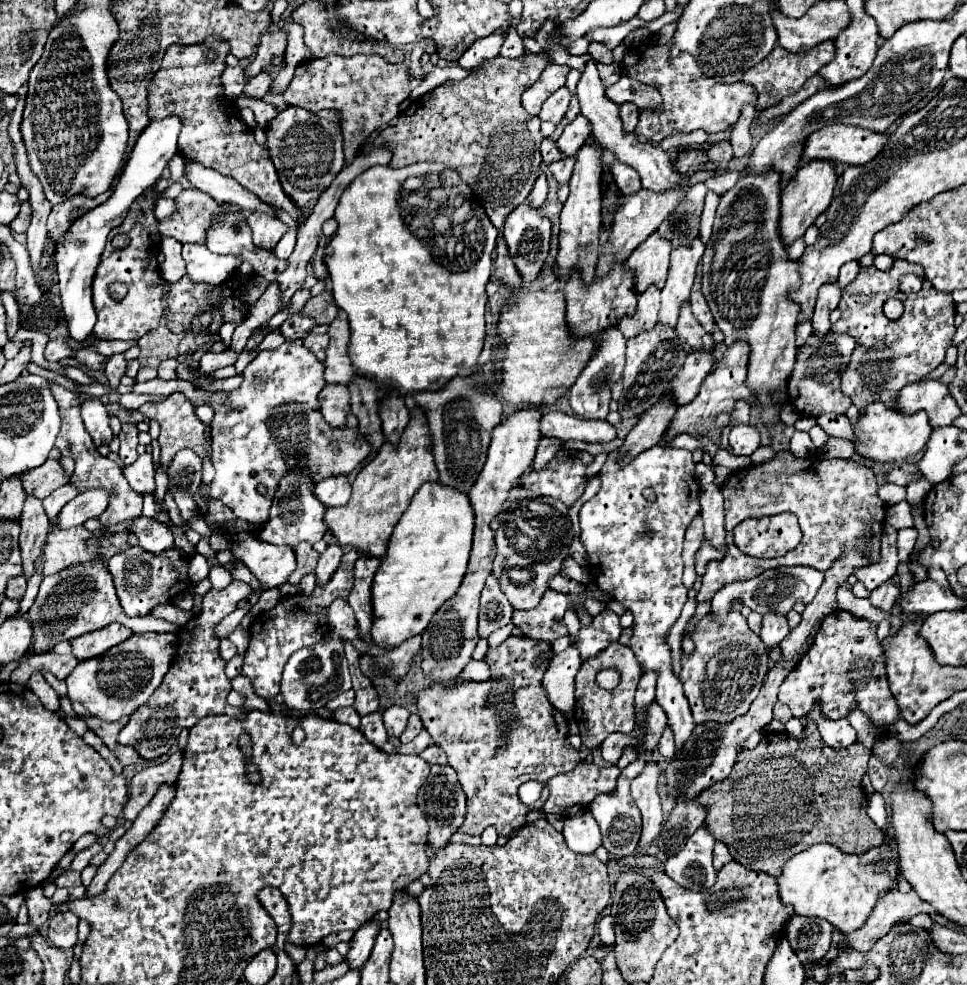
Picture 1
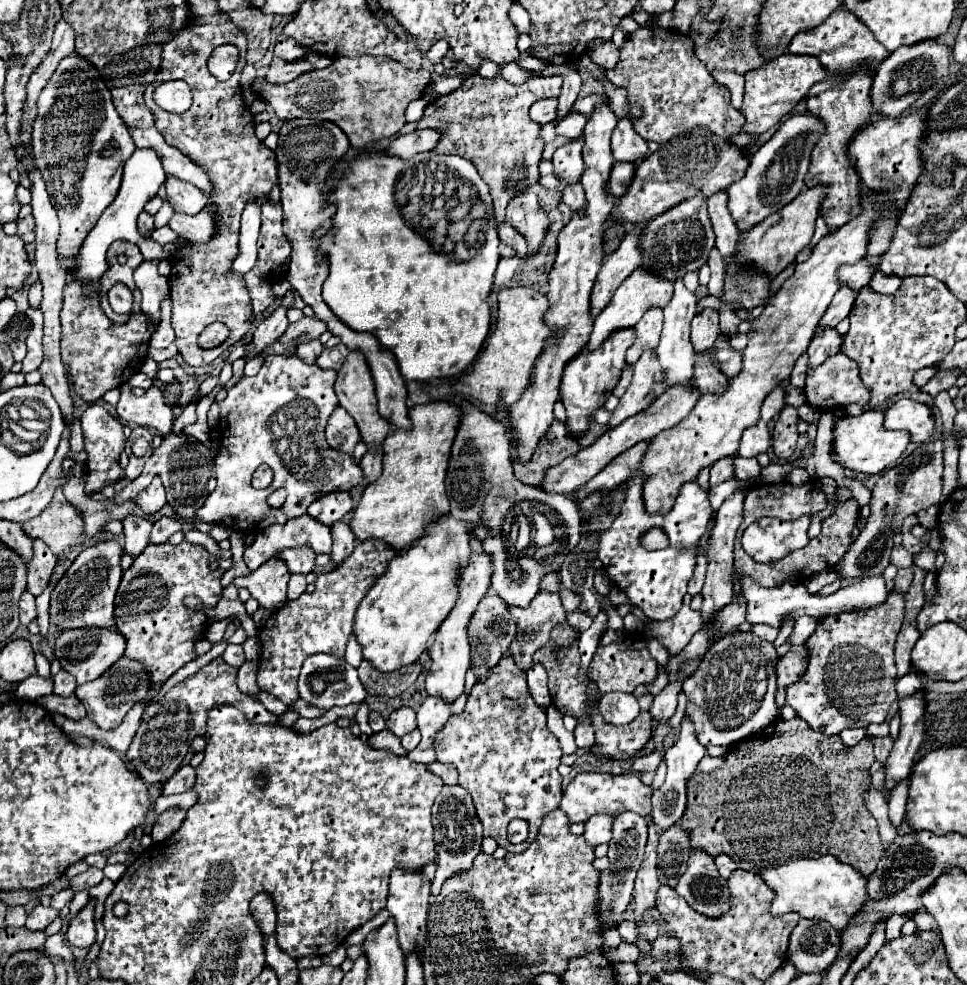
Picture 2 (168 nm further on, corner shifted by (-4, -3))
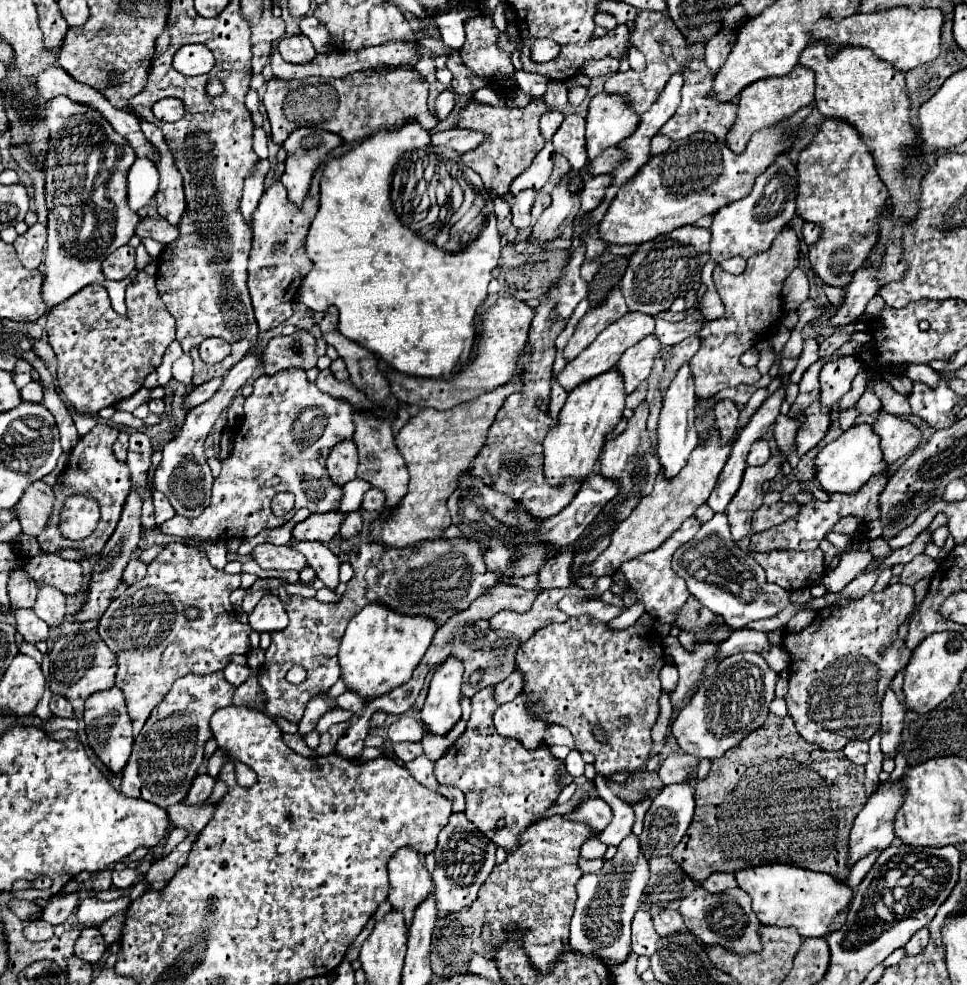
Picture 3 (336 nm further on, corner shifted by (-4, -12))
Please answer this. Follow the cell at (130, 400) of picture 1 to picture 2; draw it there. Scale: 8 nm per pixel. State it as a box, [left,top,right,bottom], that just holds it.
[197,354,361,534]

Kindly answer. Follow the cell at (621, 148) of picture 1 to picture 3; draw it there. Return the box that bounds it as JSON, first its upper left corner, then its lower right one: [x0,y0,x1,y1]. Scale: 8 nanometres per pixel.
[621,225,711,313]

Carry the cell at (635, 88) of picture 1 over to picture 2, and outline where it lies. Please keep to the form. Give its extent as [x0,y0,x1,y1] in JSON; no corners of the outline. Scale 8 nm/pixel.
[571,94,605,116]

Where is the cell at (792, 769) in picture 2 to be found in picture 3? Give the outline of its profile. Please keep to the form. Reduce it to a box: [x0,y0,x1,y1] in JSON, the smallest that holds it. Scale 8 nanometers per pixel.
[671,717,867,883]

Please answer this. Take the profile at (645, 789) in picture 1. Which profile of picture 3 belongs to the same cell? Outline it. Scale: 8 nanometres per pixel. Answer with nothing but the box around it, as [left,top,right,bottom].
[633,909,659,957]

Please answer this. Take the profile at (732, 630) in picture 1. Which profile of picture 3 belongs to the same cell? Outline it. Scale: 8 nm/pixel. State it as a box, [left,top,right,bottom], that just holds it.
[671,653,779,759]

